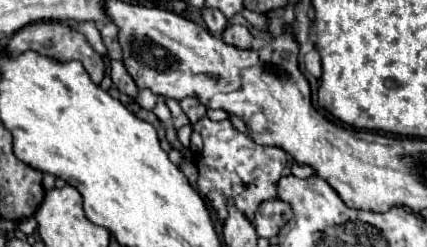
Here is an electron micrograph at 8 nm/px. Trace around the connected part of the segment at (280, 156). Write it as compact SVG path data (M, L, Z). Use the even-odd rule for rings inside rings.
M205 117L197 121L193 129L201 133L203 145L205 145L199 157L199 165L197 165L199 193L211 199L221 221L227 217L225 203L231 197L235 199L237 209L243 211L247 219L253 219L253 213L261 201L277 197L277 181L287 163L287 153L281 147L269 147L269 145L255 143L249 135L235 131L229 119L221 123L213 123L211 119Z

